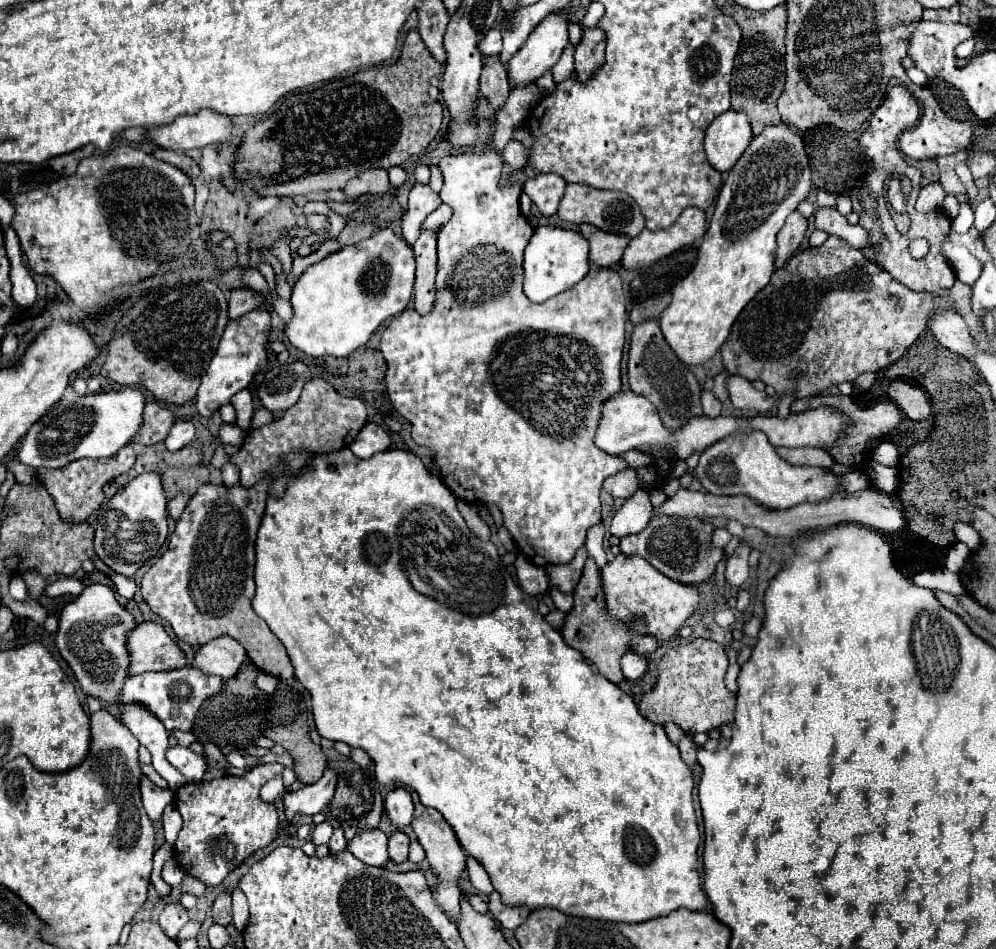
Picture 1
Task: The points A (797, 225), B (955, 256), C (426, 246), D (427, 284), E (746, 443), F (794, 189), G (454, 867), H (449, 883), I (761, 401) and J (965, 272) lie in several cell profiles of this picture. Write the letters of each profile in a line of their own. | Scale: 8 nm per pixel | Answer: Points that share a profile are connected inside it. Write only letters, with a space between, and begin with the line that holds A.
A
B J
C D
E
F
G H
I

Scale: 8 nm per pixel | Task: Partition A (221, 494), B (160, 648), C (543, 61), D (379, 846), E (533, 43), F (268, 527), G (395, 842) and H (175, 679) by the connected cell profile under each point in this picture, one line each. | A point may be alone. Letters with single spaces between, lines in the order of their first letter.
A
B
C E
D
F
G
H

